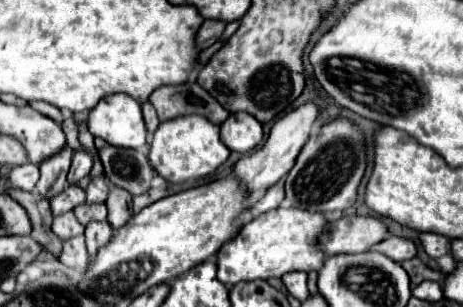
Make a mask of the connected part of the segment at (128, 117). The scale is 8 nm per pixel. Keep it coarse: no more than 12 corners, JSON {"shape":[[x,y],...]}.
{"shape":[[126,93],[90,111],[88,131],[110,145],[142,147],[140,103]]}

